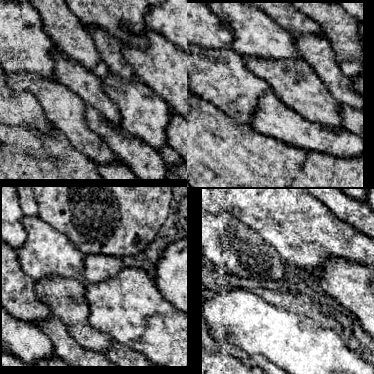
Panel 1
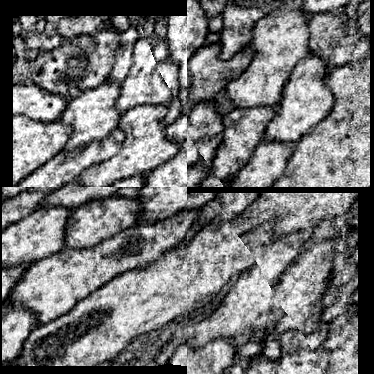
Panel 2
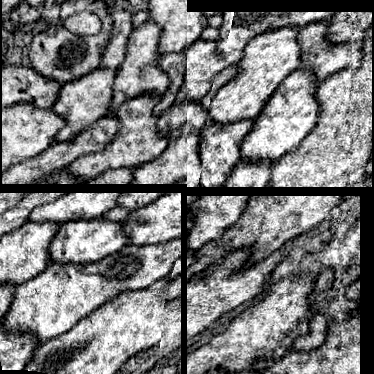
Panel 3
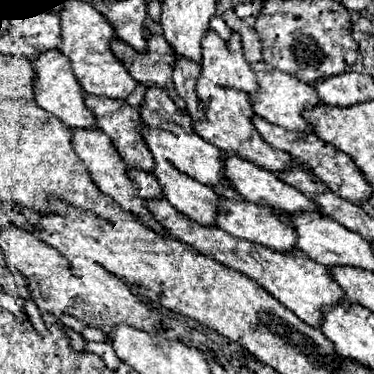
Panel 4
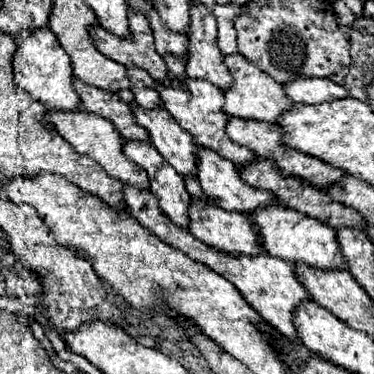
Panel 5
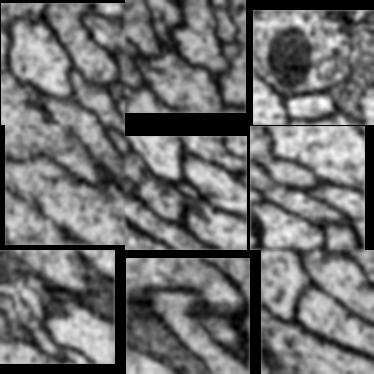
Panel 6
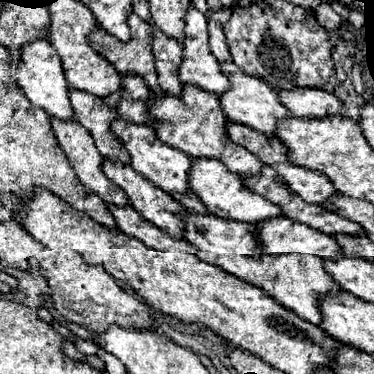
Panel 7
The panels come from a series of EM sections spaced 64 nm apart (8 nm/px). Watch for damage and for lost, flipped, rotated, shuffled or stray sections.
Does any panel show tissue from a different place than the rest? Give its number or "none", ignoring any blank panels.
none

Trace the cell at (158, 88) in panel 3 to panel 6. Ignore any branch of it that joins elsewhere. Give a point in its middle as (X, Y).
(197, 40)

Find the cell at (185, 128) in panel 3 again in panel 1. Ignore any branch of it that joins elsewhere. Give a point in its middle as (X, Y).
(144, 114)

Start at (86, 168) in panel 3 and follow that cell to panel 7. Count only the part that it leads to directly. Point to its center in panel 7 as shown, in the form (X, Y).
(193, 120)

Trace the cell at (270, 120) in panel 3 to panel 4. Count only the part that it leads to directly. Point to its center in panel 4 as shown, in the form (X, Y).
(56, 90)

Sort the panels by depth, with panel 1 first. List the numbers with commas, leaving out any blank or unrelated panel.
1, 6, 5, 7, 4, 2, 3

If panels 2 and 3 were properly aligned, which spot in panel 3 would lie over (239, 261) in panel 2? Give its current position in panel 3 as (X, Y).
(249, 288)

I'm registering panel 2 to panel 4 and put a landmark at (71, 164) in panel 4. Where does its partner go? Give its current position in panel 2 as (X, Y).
(298, 169)

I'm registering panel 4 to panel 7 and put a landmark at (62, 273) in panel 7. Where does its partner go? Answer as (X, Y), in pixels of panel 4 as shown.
(42, 280)

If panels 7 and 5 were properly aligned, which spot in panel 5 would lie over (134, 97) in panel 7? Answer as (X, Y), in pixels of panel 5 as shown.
(155, 91)

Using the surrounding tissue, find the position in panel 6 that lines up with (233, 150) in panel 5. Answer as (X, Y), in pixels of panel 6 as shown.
(241, 166)

